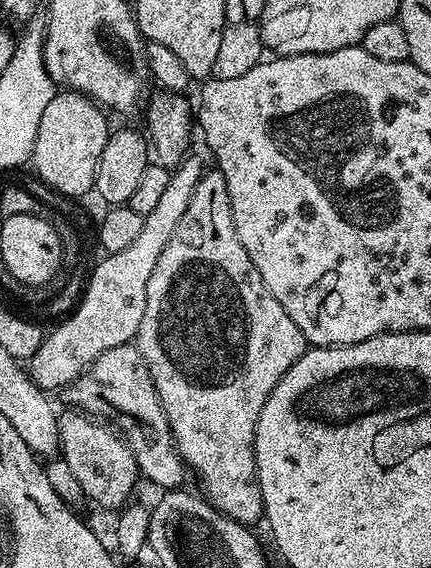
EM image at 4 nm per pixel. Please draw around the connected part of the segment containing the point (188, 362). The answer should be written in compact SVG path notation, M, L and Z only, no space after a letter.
M219 171L205 172L201 177L198 187L194 189L194 195L190 195L190 207L186 207L186 215L182 215L182 220L179 221L178 227L174 227L174 235L170 235L170 239L166 243L166 247L162 251L162 255L158 255L158 263L154 263L154 272L150 275L150 283L146 283L146 311L142 311L142 323L138 323L138 331L134 338L136 350L142 355L142 359L148 364L150 371L150 379L156 388L158 399L162 403L162 411L166 415L168 425L172 428L172 438L176 444L176 449L180 453L180 458L188 466L191 476L197 477L200 480L200 485L203 496L206 498L209 505L213 505L219 513L224 513L230 519L234 519L240 525L249 527L255 526L255 521L258 522L264 516L264 504L262 503L262 491L260 484L256 478L256 456L254 455L254 435L258 427L258 415L262 413L262 407L266 403L266 399L270 395L270 391L274 391L274 387L282 379L282 375L286 375L286 371L290 371L292 364L303 355L306 348L306 342L302 331L298 327L298 323L294 323L294 319L290 319L290 315L286 315L286 311L282 311L282 303L278 303L278 299L274 299L274 295L270 295L270 291L266 291L266 283L262 283L262 275L258 275L258 267L254 267L254 263L250 263L250 255L246 255L246 247L242 247L242 243L238 243L238 231L234 231L234 215L230 211L230 195L226 191L226 179Z

